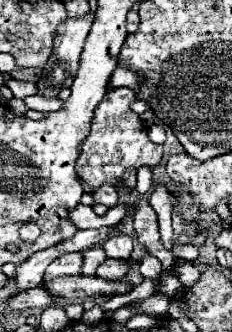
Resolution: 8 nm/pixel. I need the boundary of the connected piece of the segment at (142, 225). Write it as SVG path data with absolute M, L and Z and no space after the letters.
M138 199L136 205L132 207L134 213L134 229L138 235L138 243L144 245L150 255L160 259L164 269L170 269L174 265L174 255L162 245L160 233L158 233L158 217L156 211L150 207L148 199Z

